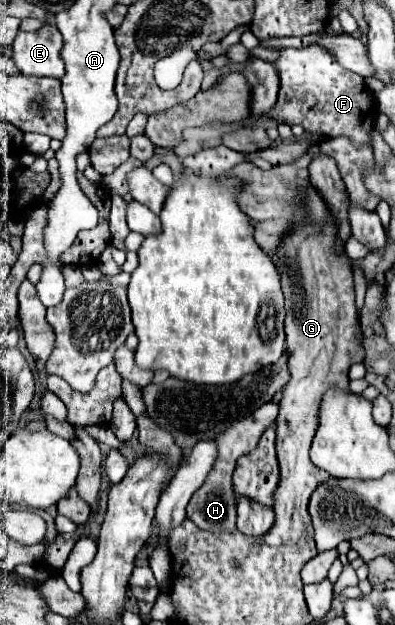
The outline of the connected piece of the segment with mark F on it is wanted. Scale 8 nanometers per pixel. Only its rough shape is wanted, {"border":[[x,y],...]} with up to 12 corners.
{"border":[[318,45],[282,49],[270,117],[370,143],[364,77]]}

